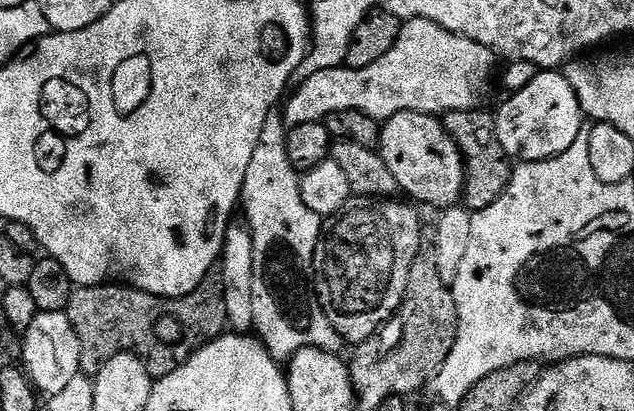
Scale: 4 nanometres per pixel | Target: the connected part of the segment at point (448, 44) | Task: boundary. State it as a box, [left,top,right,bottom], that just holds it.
[284,18,496,127]

